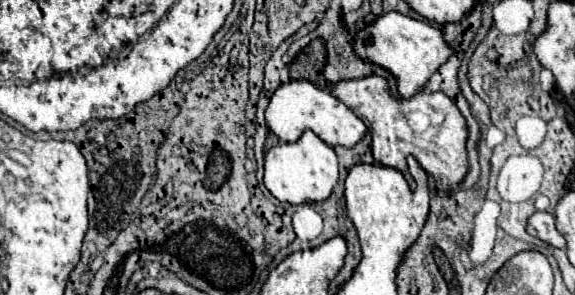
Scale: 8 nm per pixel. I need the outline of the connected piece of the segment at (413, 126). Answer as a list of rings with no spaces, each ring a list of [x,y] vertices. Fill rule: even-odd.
[[[367,76],[361,80],[341,80],[333,84],[331,90],[345,106],[349,106],[357,116],[369,120],[373,130],[373,156],[379,164],[397,168],[405,172],[407,156],[415,156],[419,166],[433,176],[435,188],[447,194],[453,194],[455,188],[465,180],[469,172],[467,160],[467,122],[459,112],[455,100],[445,96],[443,92],[423,92],[413,96],[411,100],[395,98],[389,90],[389,84],[381,76]],[[441,178],[447,180],[449,186],[443,186]]]

